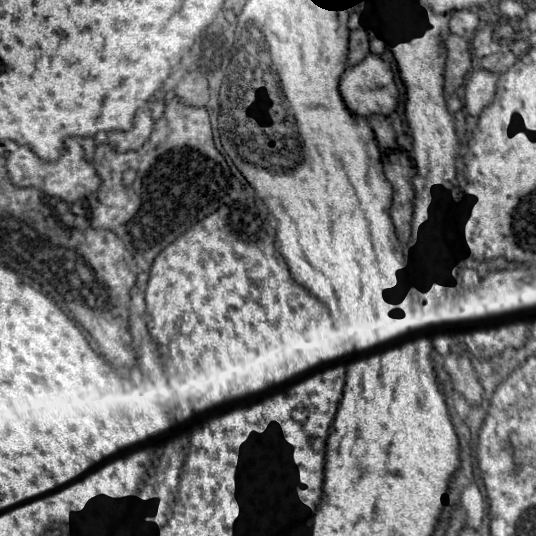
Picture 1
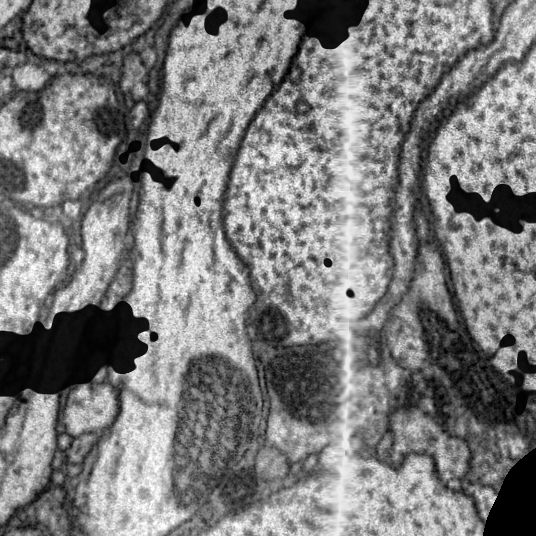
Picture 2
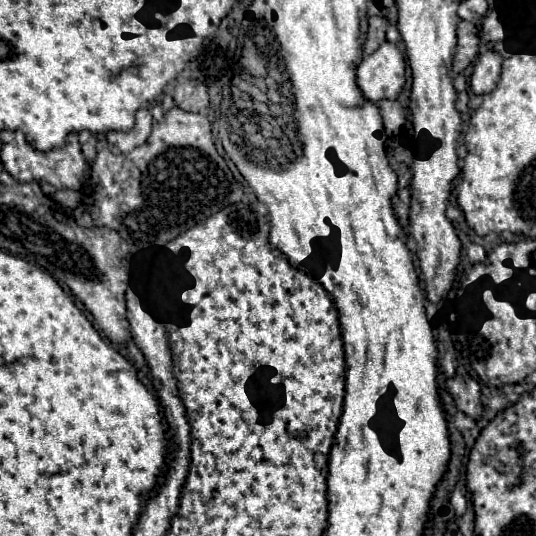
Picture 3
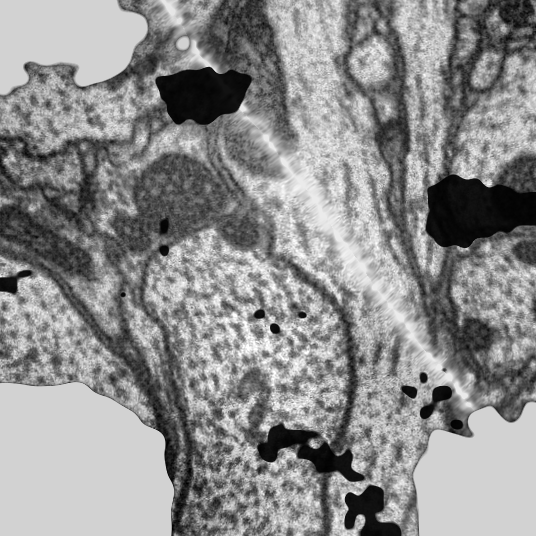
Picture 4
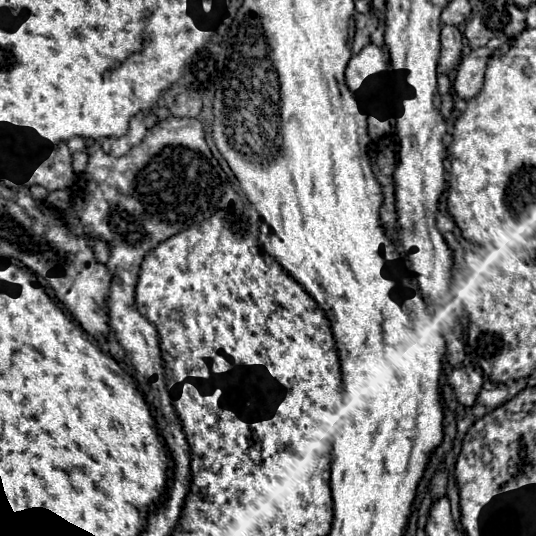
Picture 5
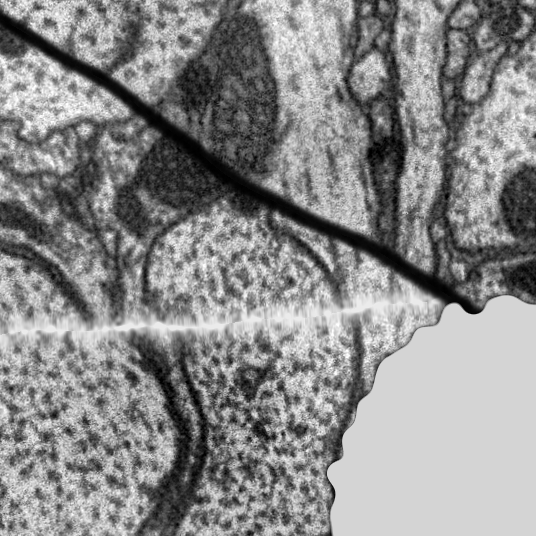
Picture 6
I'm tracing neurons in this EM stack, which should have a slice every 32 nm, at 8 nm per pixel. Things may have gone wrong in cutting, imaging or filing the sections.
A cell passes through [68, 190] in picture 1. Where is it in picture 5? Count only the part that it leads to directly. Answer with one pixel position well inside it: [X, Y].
[51, 168]

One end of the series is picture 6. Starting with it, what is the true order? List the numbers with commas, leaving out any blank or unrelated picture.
6, 5, 4, 3, 2, 1

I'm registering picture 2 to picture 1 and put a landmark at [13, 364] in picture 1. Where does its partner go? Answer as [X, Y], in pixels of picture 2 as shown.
[525, 282]

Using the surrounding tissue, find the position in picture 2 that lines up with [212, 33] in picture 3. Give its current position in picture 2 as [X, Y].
[230, 513]

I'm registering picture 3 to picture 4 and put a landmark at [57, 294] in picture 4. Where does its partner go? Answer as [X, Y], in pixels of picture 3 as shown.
[55, 294]

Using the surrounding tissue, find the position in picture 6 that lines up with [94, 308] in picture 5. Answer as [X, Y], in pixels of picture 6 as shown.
[107, 300]

